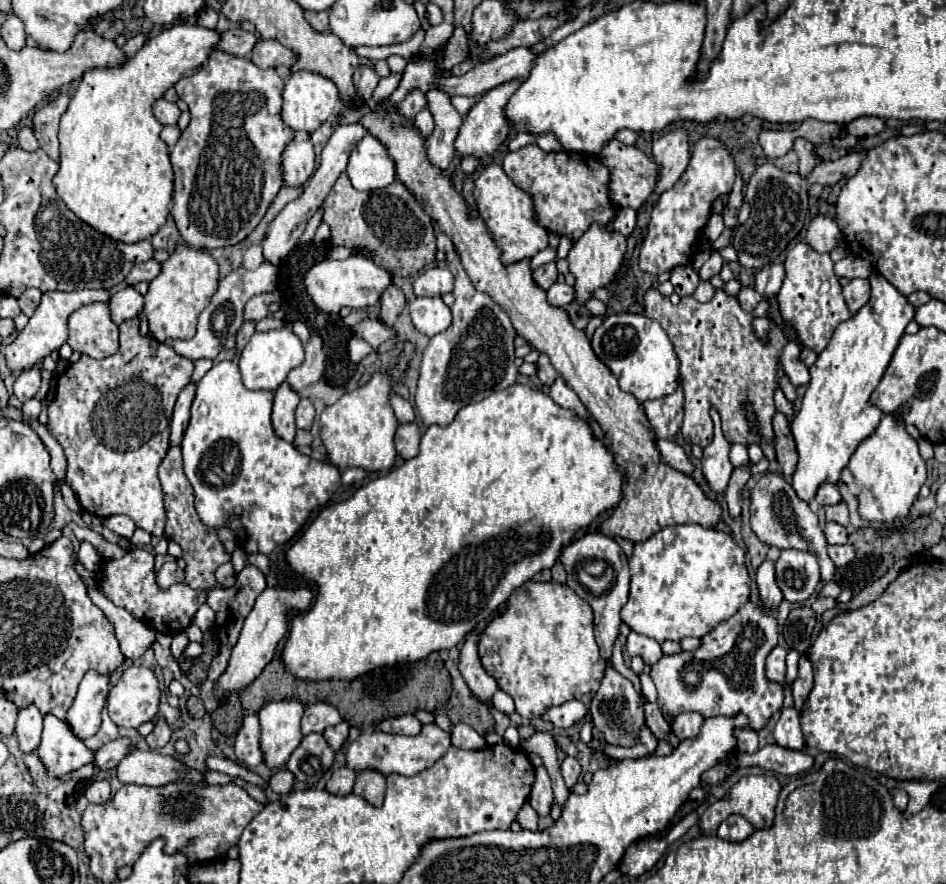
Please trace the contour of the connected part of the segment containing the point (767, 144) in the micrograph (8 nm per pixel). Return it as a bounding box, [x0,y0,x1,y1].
[760,130,798,158]

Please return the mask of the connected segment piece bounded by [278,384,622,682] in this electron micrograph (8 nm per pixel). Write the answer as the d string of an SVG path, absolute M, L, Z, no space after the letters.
M512 384L506 390L498 390L484 398L482 402L464 406L456 418L448 426L430 426L420 442L420 454L406 460L402 466L390 470L386 476L374 478L356 494L340 504L330 504L316 514L316 518L304 528L298 540L286 552L286 562L294 572L294 580L304 580L304 584L316 590L316 596L310 604L310 610L294 612L290 618L288 638L284 648L278 652L280 662L286 672L300 680L316 682L330 678L358 678L380 666L394 666L402 662L418 662L432 652L450 650L456 646L476 622L484 620L490 612L494 612L502 602L510 598L510 594L538 574L544 568L552 568L560 556L560 548L566 546L578 528L590 526L590 522L604 510L614 508L622 498L622 474L614 464L612 452L606 444L592 436L592 428L578 418L572 410L564 410L554 400L540 392L532 390L528 384Z

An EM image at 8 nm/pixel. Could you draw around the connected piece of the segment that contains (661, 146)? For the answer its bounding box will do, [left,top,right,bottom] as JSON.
[648,128,690,204]

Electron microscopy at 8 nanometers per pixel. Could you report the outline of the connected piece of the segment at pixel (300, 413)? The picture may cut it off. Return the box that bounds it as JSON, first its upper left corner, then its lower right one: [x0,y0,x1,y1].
[296,398,314,430]

